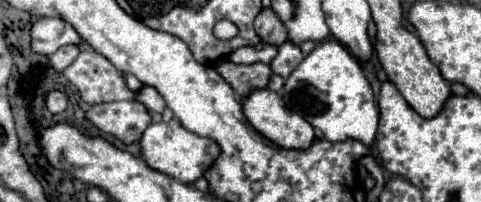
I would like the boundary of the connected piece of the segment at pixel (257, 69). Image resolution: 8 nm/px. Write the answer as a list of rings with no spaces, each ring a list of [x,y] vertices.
[[[222,59],[220,63],[216,63],[216,71],[242,97],[248,95],[252,89],[264,89],[268,85],[270,75],[272,75],[272,71],[270,71],[270,67],[266,63],[236,65],[236,63],[228,61],[228,59]]]

